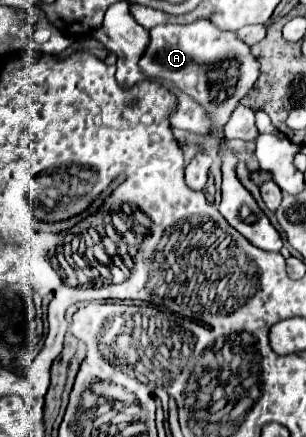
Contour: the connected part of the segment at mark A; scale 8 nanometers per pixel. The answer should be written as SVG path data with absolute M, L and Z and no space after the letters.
M206 20L186 26L162 24L152 28L150 44L140 58L140 70L146 78L166 80L192 96L208 112L214 130L226 126L238 102L258 78L258 62L250 54L250 48L234 32L222 32Z

